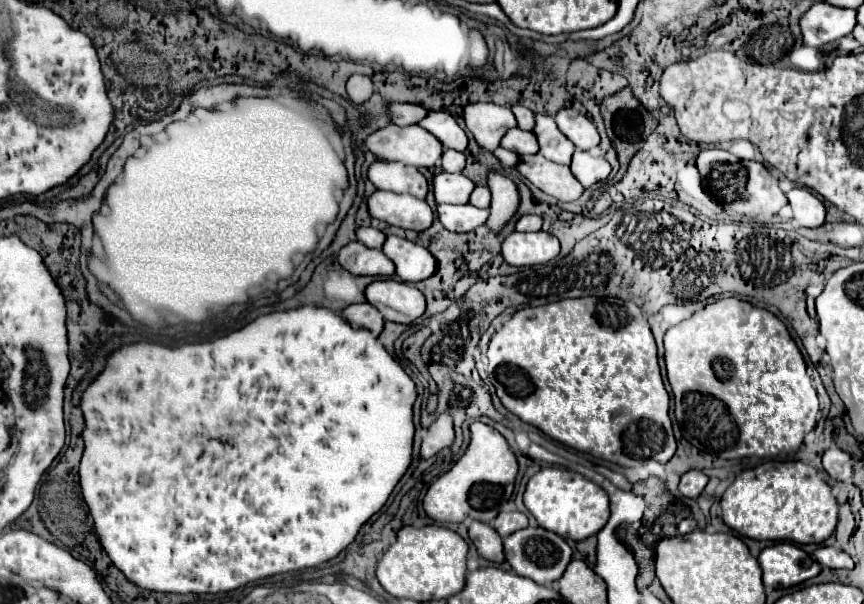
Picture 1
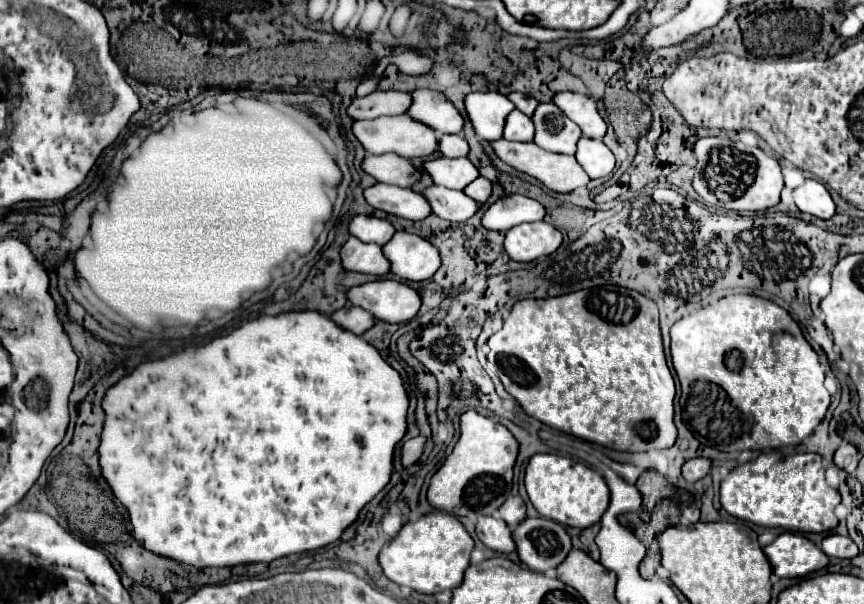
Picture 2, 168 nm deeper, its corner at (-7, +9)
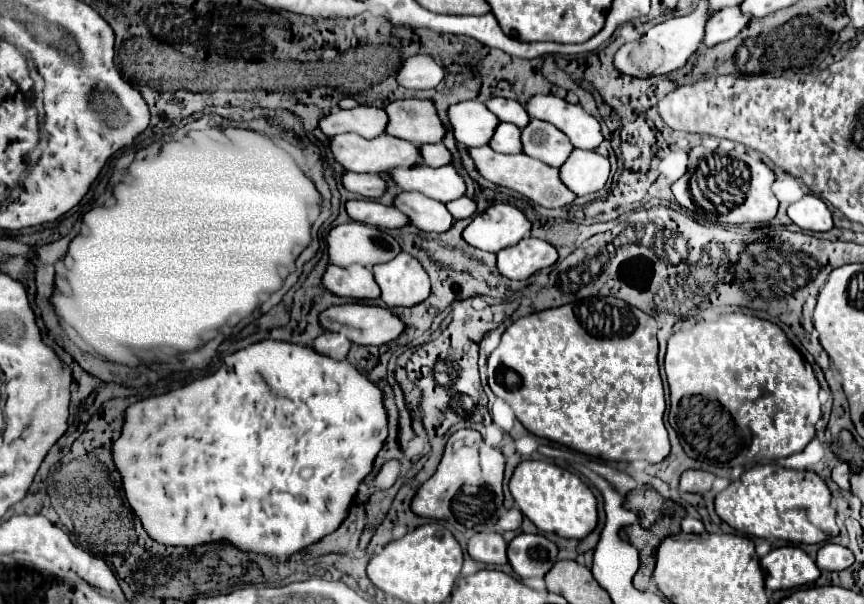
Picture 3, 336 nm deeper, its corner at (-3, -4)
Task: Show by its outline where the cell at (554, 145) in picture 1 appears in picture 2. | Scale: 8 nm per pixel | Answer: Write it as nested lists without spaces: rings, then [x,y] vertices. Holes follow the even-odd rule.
[[[553,102],[539,104],[531,120],[535,124],[535,142],[543,150],[559,154],[575,154],[581,130],[559,110],[559,106],[555,106]]]

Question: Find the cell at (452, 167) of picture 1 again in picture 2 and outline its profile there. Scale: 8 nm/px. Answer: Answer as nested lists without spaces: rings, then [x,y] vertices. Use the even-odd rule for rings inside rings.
[[[461,134],[455,136],[441,136],[439,138],[439,150],[447,158],[463,158],[469,154],[469,144]]]

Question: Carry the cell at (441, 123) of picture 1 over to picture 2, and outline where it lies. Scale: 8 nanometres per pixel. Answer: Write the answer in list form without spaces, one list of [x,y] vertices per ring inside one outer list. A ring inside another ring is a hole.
[[[415,90],[409,116],[417,122],[431,126],[437,134],[461,134],[463,116],[459,110],[439,92],[433,90]]]

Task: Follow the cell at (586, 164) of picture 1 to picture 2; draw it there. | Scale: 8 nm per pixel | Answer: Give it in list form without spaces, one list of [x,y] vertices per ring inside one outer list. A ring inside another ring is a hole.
[[[581,138],[577,142],[575,158],[583,166],[583,170],[589,174],[589,178],[609,176],[615,168],[615,156],[601,140]]]

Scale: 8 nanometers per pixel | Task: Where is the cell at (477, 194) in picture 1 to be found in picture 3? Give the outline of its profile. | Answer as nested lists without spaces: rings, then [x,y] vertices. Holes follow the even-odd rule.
[[[459,197],[447,203],[447,211],[451,211],[453,219],[467,219],[475,215],[475,201],[469,197]]]

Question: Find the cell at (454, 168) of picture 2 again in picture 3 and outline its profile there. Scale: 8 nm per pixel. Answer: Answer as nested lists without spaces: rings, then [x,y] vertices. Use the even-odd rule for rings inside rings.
[[[419,163],[407,169],[395,167],[389,175],[401,191],[421,191],[439,203],[449,203],[465,195],[465,183],[453,165],[427,167]]]

